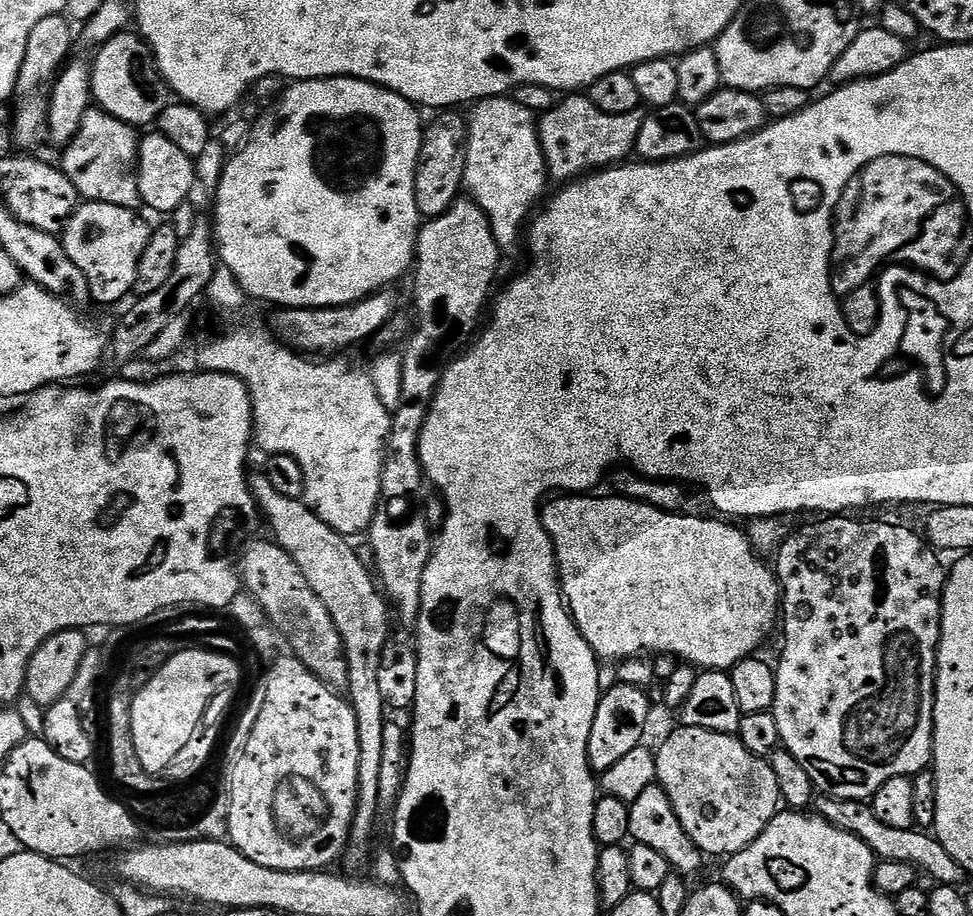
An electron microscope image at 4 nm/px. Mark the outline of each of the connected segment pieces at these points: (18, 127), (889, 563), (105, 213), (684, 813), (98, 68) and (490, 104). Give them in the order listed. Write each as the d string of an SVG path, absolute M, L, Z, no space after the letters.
M62 14L51 15L38 22L27 39L26 58L23 59L19 81L16 84L16 110L14 112L14 138L21 149L32 150L47 139L48 108L51 87L56 82L63 66L69 59L72 42L75 43L76 34L69 22Z
M832 514L827 518L820 518L817 524L808 524L801 532L785 535L783 544L780 545L774 556L774 571L777 580L780 581L780 590L782 593L782 632L784 628L784 653L780 656L780 664L775 665L776 670L776 700L770 709L772 716L778 722L778 734L780 735L780 743L783 748L790 754L794 754L794 758L798 758L798 762L802 762L802 766L806 766L806 774L810 774L813 785L821 793L839 800L858 800L871 801L877 790L886 782L890 782L890 778L895 776L910 776L915 778L920 772L925 771L932 764L932 731L934 730L934 702L936 701L936 656L940 653L940 609L944 598L944 586L946 583L946 568L940 565L941 557L938 555L937 549L928 543L923 535L920 536L916 532L911 532L908 528L903 528L900 524L887 524L884 520L852 520L848 514Z
M81 203L69 218L62 233L62 243L70 262L86 274L88 291L93 301L100 304L116 304L136 287L138 262L148 245L150 228L131 208L113 204Z
M680 726L677 729L677 732L672 732L665 738L664 745L658 748L656 752L657 781L660 787L666 790L670 802L674 806L674 810L678 814L682 826L686 830L686 834L690 834L690 838L698 845L701 852L707 854L709 857L720 856L719 858L727 858L733 856L746 846L750 846L750 842L754 842L754 838L758 838L758 834L762 834L762 830L766 830L769 822L776 817L777 812L781 811L782 801L780 799L778 778L774 778L774 770L772 769L771 763L767 759L750 754L750 750L746 750L744 743L735 735L727 736L721 732L711 732L705 728L686 728Z
M125 30L101 44L95 56L96 61L90 64L92 99L99 111L109 112L114 118L133 126L155 125L162 110L170 103L170 89L158 70L148 41L135 31Z
M507 95L481 100L471 112L472 116L467 117L468 165L464 171L464 188L472 191L469 192L471 199L475 200L476 205L486 214L501 249L508 250L522 240L522 233L534 209L541 203L540 195L543 194L544 187L550 184L548 164L544 161L544 150L540 145L538 116L537 113L526 110L526 106L519 104L515 98L509 98Z

